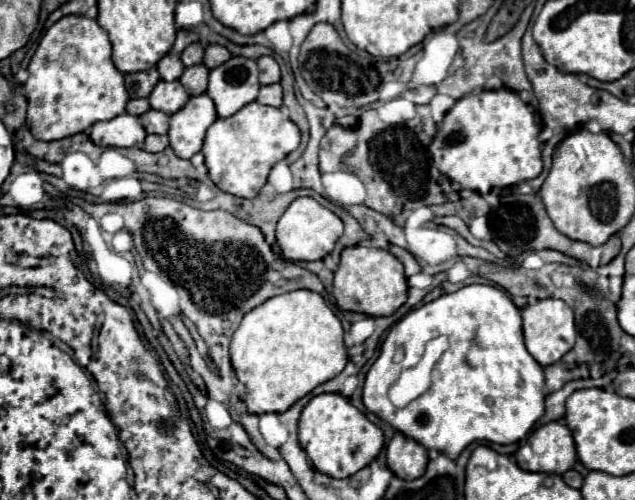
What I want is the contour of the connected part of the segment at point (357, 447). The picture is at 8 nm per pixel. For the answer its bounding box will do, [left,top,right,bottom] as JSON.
[299,393,383,479]

